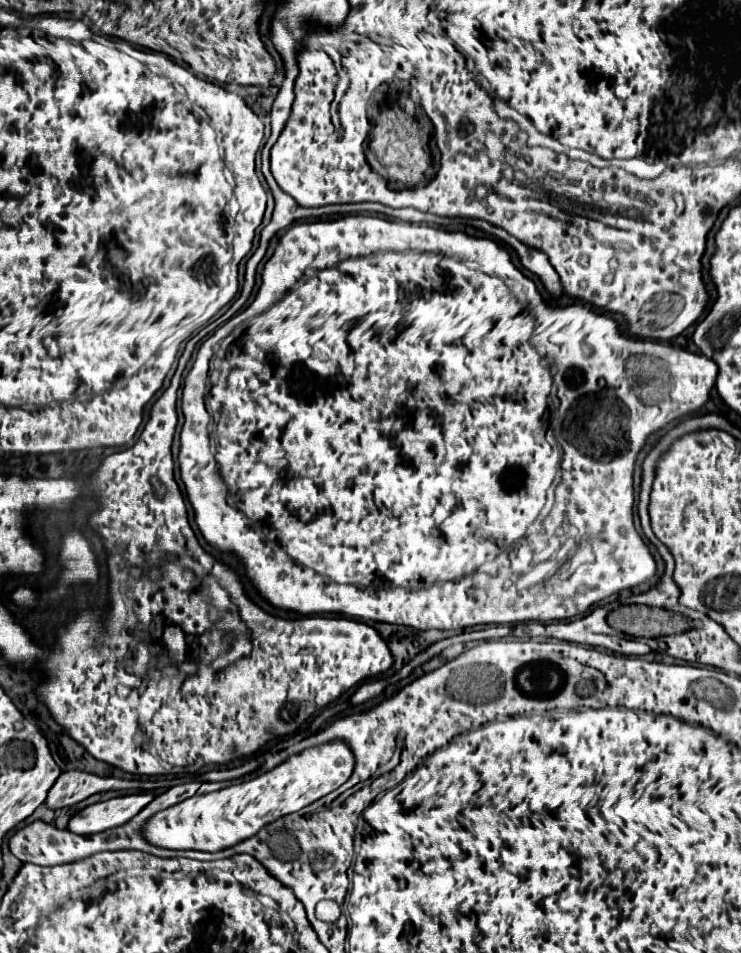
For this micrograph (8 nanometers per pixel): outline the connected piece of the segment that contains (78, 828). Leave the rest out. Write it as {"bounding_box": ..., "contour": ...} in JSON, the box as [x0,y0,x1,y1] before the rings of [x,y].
{"bounding_box":[67,793,155,835],"contour":[[[133,793],[89,805],[69,821],[67,829],[79,835],[93,835],[125,825],[131,817],[135,817],[135,813],[139,813],[153,799],[155,799],[153,793]]]}

